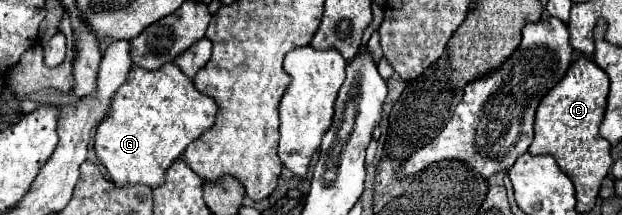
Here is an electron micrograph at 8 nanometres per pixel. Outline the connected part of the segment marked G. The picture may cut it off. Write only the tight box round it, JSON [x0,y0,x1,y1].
[96,62,216,186]

